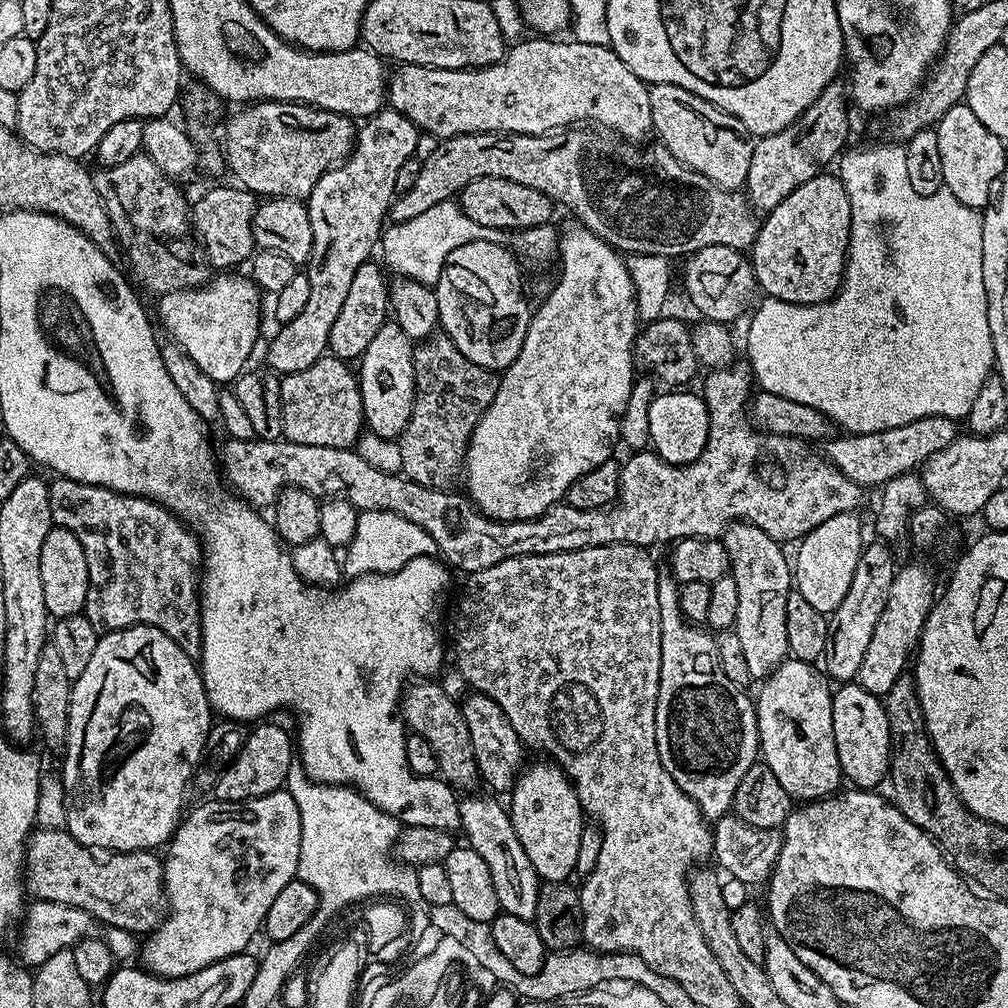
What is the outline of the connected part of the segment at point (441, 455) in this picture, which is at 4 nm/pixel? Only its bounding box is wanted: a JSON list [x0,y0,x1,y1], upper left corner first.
[398,334,500,490]

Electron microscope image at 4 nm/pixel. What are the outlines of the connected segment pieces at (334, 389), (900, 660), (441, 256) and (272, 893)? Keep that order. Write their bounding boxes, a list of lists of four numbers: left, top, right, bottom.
[[279,354,364,449],[858,564,938,697],[380,200,506,287],[142,788,301,979]]

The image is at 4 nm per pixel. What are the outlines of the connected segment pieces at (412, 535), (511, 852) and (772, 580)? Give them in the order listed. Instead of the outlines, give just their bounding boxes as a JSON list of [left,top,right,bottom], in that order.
[[342,512,435,578],[459,794,540,921],[722,522,794,682]]

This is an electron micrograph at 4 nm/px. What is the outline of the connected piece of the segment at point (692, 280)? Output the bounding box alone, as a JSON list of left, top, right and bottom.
[684,246,758,326]

